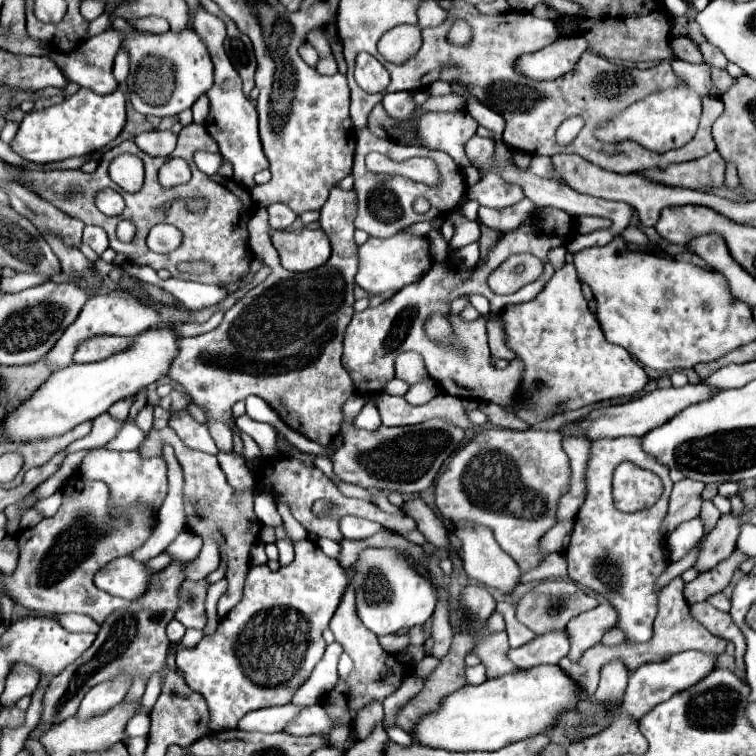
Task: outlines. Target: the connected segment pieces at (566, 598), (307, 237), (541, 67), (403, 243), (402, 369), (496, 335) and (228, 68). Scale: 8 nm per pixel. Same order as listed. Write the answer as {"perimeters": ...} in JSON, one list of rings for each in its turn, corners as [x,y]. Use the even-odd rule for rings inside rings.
{"perimeters":[[[[545,580],[541,584],[537,584],[533,590],[529,590],[519,602],[517,602],[517,620],[521,624],[525,624],[529,630],[533,630],[535,634],[547,634],[553,630],[561,630],[565,628],[565,624],[581,614],[583,610],[591,610],[595,608],[599,602],[585,594],[579,586],[575,586],[575,582],[567,582],[567,580]]],[[[269,230],[269,238],[279,252],[281,266],[291,272],[315,270],[331,256],[329,238],[321,230]]],[[[583,36],[557,38],[553,44],[539,52],[523,54],[517,58],[515,68],[529,80],[553,80],[561,74],[573,70],[581,54],[587,50],[587,40]]],[[[399,232],[391,238],[369,238],[359,248],[359,270],[355,276],[355,282],[371,292],[381,294],[385,290],[401,290],[405,284],[421,280],[421,276],[431,268],[431,256],[429,246],[423,236],[409,236],[405,232]]],[[[405,352],[397,356],[395,376],[405,380],[407,384],[415,384],[415,380],[421,380],[421,376],[427,376],[421,356],[417,356],[417,352]]],[[[491,316],[491,320],[487,322],[487,338],[489,338],[489,350],[493,358],[505,358],[505,360],[515,358],[513,352],[505,348],[505,332],[501,332],[501,322],[497,320],[497,316]]],[[[195,8],[193,10],[193,30],[197,30],[197,34],[205,40],[213,66],[215,66],[215,84],[211,86],[211,90],[207,92],[209,100],[211,100],[211,116],[205,122],[207,132],[215,138],[215,142],[219,144],[219,152],[221,156],[225,156],[235,168],[233,168],[233,180],[239,182],[245,188],[253,186],[253,174],[259,170],[265,170],[269,166],[269,162],[265,160],[263,148],[261,148],[261,140],[259,140],[259,132],[257,132],[257,110],[255,104],[251,100],[245,98],[243,90],[241,90],[241,78],[237,74],[237,70],[231,66],[229,58],[225,56],[223,50],[223,38],[225,38],[225,24],[221,20],[217,20],[217,16],[205,12],[205,8]]]]}

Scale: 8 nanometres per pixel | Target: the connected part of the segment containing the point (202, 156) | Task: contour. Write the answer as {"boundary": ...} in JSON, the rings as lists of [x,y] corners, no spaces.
{"boundary":[[[195,152],[193,160],[195,160],[195,164],[197,164],[197,168],[199,168],[201,172],[205,172],[205,174],[215,174],[215,172],[213,172],[213,160],[217,160],[217,156],[219,156],[219,154],[211,154],[211,152]]]}

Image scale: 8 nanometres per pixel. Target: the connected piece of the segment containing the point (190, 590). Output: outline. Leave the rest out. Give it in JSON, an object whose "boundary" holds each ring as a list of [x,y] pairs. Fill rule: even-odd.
{"boundary":[[[183,580],[179,588],[179,608],[175,612],[175,618],[185,626],[185,628],[197,628],[203,630],[207,624],[207,614],[205,614],[205,596],[207,596],[209,580]]]}

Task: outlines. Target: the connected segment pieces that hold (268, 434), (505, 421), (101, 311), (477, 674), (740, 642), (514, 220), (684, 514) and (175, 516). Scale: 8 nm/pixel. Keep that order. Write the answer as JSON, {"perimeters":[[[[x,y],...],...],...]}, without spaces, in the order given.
{"perimeters":[[[[247,414],[235,418],[235,424],[237,424],[239,432],[249,434],[249,436],[259,444],[263,458],[275,456],[275,430],[273,430],[271,424],[251,420]]],[[[479,404],[479,410],[487,416],[489,426],[495,426],[495,428],[511,428],[511,430],[527,430],[529,428],[523,420],[517,420],[515,416],[509,416],[509,412],[505,412],[497,404]]],[[[123,290],[111,292],[107,296],[93,296],[85,304],[85,308],[77,316],[77,320],[63,332],[63,336],[55,342],[55,346],[41,360],[51,370],[61,370],[71,362],[79,344],[83,340],[87,340],[89,336],[103,336],[103,334],[107,334],[107,336],[137,336],[137,334],[145,332],[149,326],[155,326],[155,324],[159,324],[159,316],[157,316],[155,308],[151,304],[145,304],[145,302],[133,298],[131,294],[127,294]]],[[[479,664],[479,666],[471,666],[471,668],[465,668],[465,678],[467,678],[467,684],[481,684],[485,682],[485,668]]],[[[701,602],[701,604],[689,604],[689,612],[695,620],[699,620],[711,634],[725,638],[725,640],[733,640],[735,644],[735,662],[740,670],[745,671],[744,654],[745,654],[745,638],[737,624],[731,620],[729,614],[713,608],[709,602]]],[[[521,200],[521,204],[515,204],[513,208],[505,210],[491,210],[491,208],[479,208],[479,220],[487,226],[497,230],[499,234],[515,230],[519,224],[523,224],[535,210],[535,204],[531,200]]],[[[681,480],[675,482],[673,492],[671,492],[671,502],[669,502],[669,516],[665,518],[665,534],[669,534],[677,524],[697,518],[701,510],[701,492],[705,484],[695,482],[695,480]]],[[[170,445],[163,447],[162,456],[167,463],[169,476],[169,494],[159,510],[157,526],[153,528],[149,540],[133,552],[135,560],[147,562],[157,554],[165,552],[167,546],[185,530],[185,512],[183,512],[183,470],[174,455]]]]}

